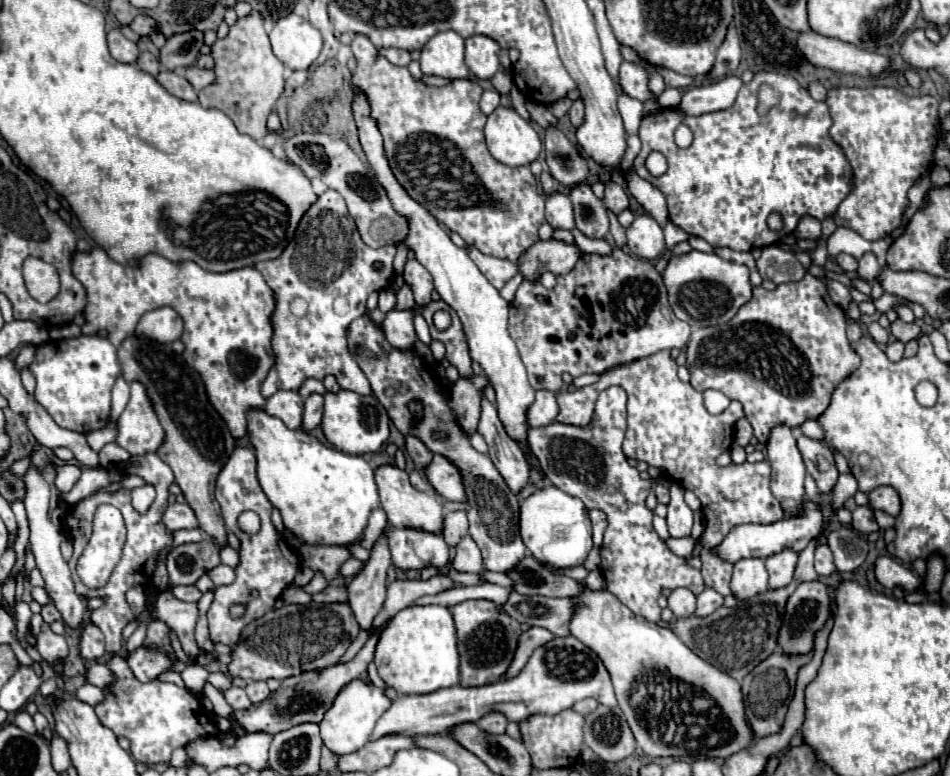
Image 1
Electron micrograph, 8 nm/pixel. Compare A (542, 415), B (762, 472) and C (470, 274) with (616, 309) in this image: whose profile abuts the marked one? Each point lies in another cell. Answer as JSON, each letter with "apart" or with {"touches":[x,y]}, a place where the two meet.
{"A":{"touches":[546,389]},"B":{"touches":[636,359]},"C":{"touches":[517,350]}}

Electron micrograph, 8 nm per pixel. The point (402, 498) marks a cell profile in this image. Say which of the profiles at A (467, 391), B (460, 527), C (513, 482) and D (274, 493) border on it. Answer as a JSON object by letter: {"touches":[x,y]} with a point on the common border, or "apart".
{"A":"apart","B":{"touches":[442,520]},"C":"apart","D":{"touches":[375,482]}}

